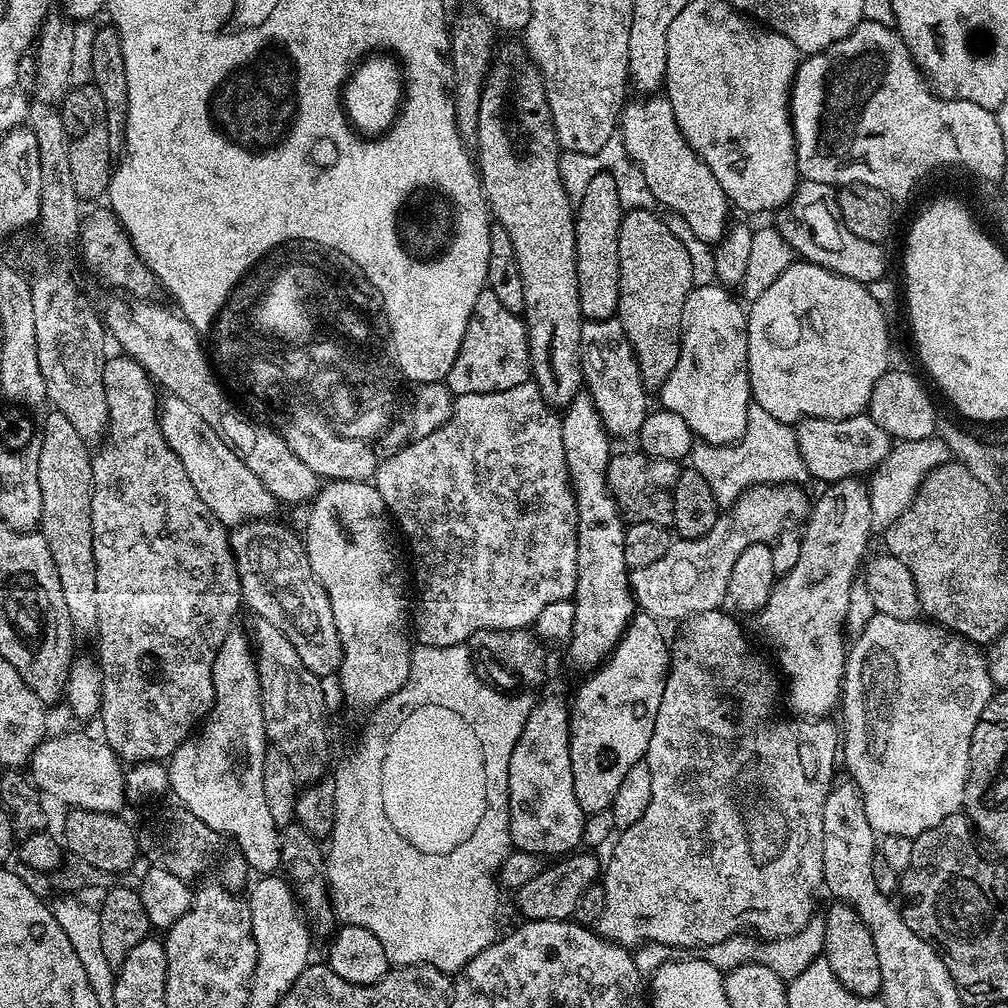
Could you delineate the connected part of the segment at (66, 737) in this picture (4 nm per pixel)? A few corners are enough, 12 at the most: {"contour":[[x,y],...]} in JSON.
{"contour":[[49,735],[32,752],[41,793],[121,811],[125,765],[103,739]]}

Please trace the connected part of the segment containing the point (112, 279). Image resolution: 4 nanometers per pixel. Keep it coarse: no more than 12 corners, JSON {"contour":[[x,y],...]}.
{"contour":[[111,211],[83,221],[84,264],[112,290],[153,294],[154,277]]}

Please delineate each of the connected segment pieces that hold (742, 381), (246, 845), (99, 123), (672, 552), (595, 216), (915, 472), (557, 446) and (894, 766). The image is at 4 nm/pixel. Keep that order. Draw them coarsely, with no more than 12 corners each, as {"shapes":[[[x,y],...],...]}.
{"shapes":[[[693,287],[659,407],[717,446],[754,403],[746,308]],[[254,648],[214,658],[216,701],[167,761],[171,795],[232,839],[281,867],[262,790],[270,741]],[[95,84],[63,97],[70,174],[81,201],[105,195],[114,154]],[[755,484],[710,534],[630,572],[639,611],[683,622],[728,600],[746,546],[803,521],[800,484]],[[594,174],[575,209],[578,302],[611,320],[620,297],[618,182]],[[938,435],[893,443],[867,481],[873,525],[890,527],[949,460]],[[462,394],[381,459],[414,636],[467,644],[576,595],[561,417]],[[878,614],[842,764],[880,836],[963,809],[985,653]]]}

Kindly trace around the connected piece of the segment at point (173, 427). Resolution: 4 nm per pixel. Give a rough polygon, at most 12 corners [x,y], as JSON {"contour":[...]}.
{"contour":[[182,398],[160,432],[225,526],[275,517],[278,501]]}

